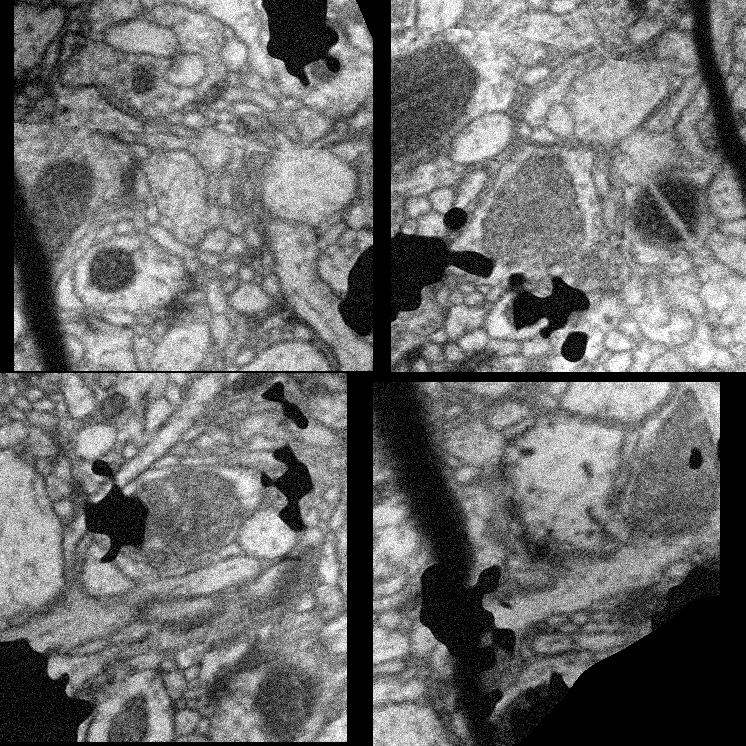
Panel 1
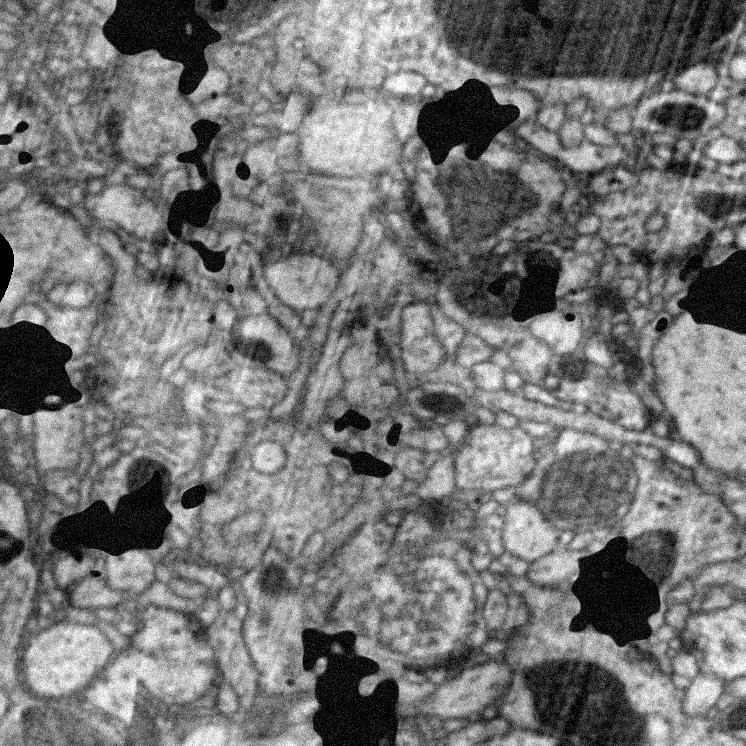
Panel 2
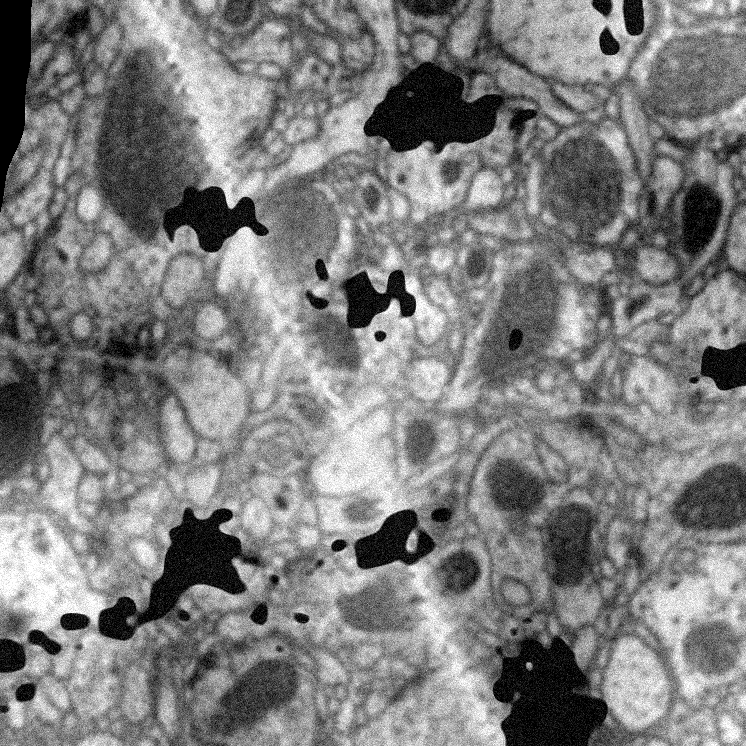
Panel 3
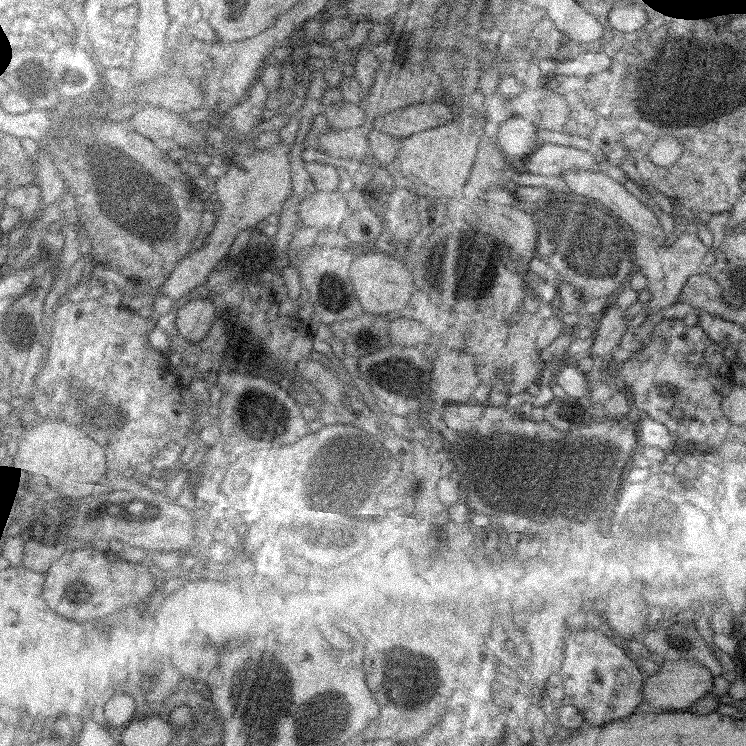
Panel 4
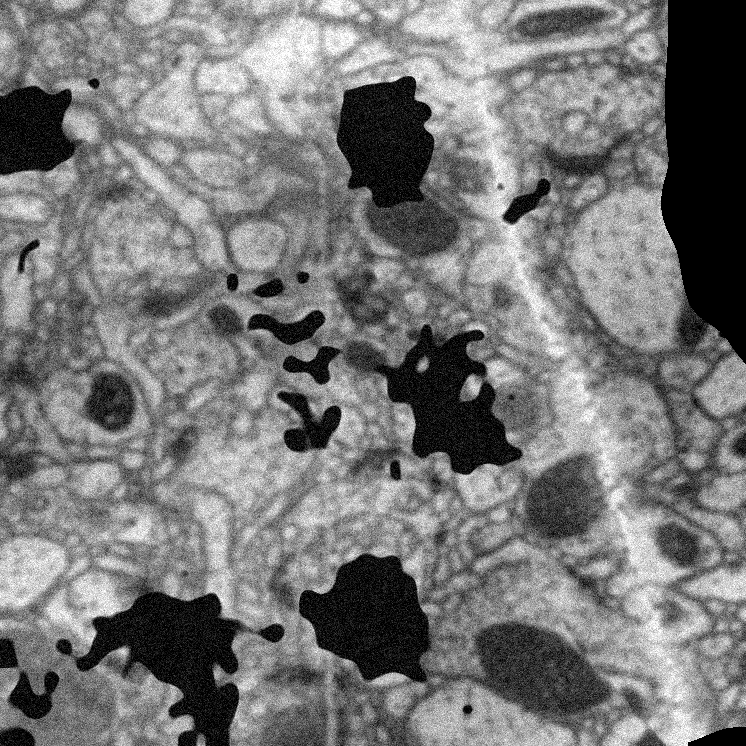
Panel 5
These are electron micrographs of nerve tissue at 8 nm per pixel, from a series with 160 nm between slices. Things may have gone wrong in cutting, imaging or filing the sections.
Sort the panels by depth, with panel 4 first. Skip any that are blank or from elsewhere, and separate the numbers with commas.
4, 3, 1, 2, 5

